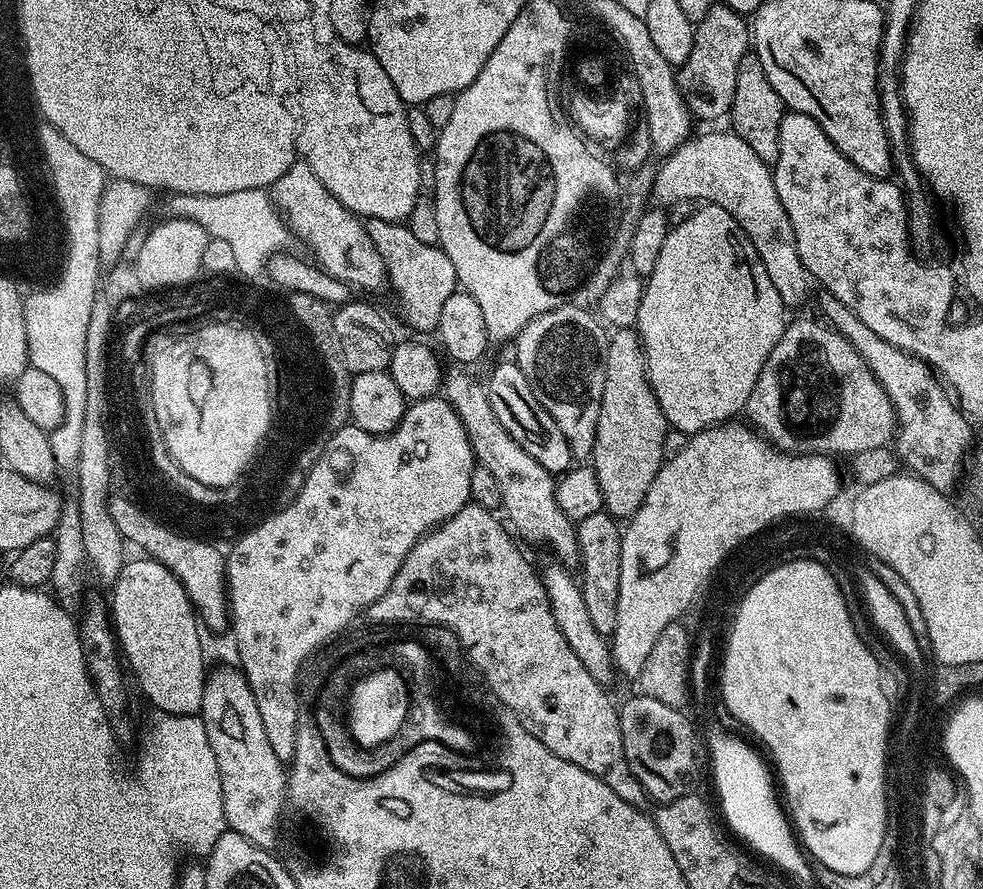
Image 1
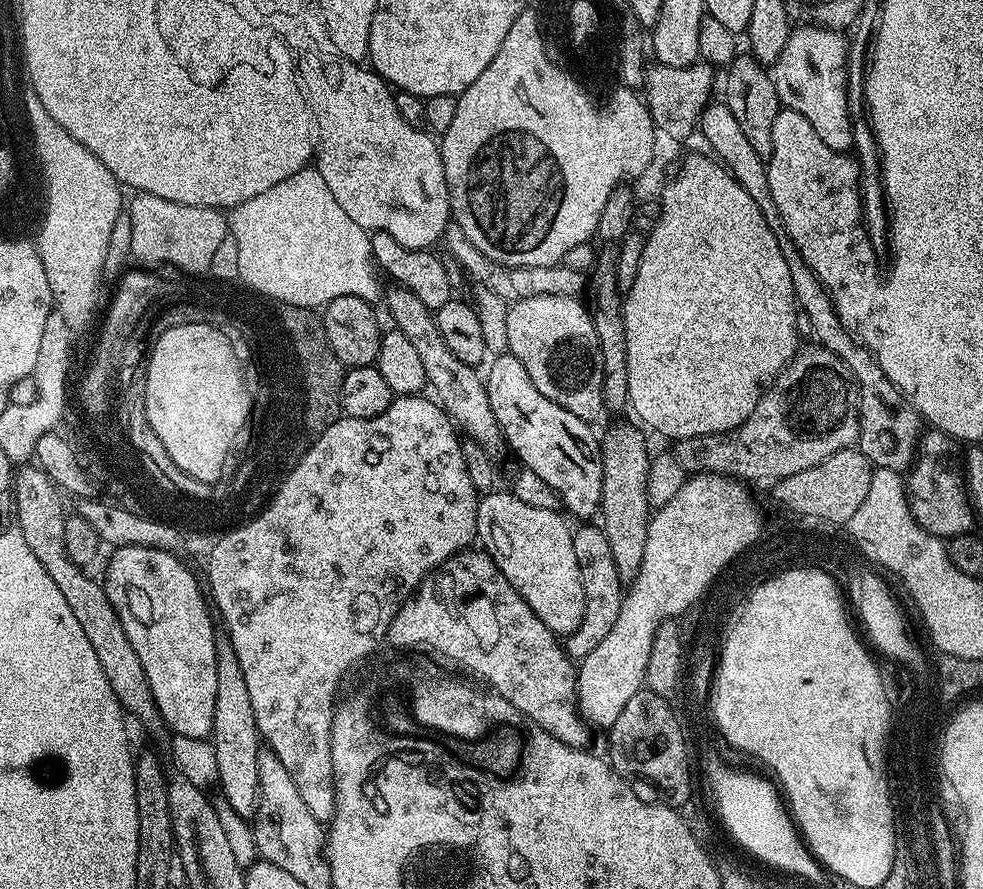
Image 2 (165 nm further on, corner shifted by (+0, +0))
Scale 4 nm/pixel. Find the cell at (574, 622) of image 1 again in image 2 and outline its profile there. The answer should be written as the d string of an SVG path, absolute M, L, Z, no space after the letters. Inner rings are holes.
M493 490L479 497L476 505L476 536L481 540L483 551L491 556L492 561L506 574L510 586L534 610L538 618L557 637L566 638L582 622L582 610L586 610L586 598L582 594L582 574L578 574L578 558L574 558L573 529L557 510L541 510L538 506L526 506L511 490Z

